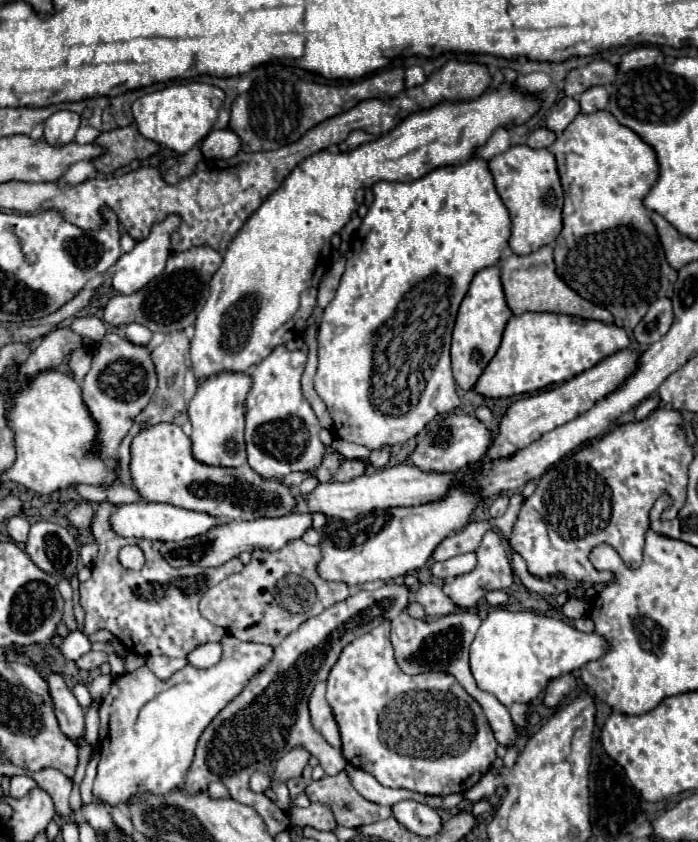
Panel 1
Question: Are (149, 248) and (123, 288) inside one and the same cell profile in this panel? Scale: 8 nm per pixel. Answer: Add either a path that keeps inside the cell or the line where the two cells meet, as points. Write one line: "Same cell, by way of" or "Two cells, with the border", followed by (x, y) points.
Same cell, by way of (131, 270)

